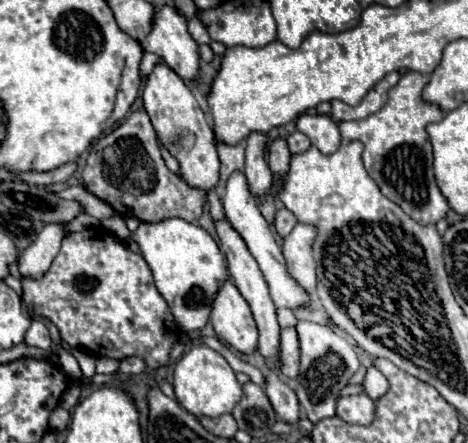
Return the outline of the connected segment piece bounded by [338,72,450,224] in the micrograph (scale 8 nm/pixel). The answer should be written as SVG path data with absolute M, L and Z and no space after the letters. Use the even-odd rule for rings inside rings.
M406 72L400 82L390 90L388 102L382 110L370 114L364 120L338 122L338 128L342 134L342 144L348 144L352 140L360 140L364 144L364 168L368 176L376 180L380 192L384 192L388 200L398 204L418 224L436 224L438 220L446 218L450 206L440 192L432 172L432 144L428 140L426 126L430 122L440 122L442 110L434 104L422 102L420 92L426 82L428 76L422 76L418 72Z

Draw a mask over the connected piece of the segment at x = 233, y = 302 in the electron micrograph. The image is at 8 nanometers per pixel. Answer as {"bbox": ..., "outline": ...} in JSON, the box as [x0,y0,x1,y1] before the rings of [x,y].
{"bbox":[210,280,258,354],"outline":[[[224,280],[220,284],[220,292],[216,292],[216,300],[212,302],[210,322],[220,340],[236,348],[238,352],[252,354],[258,344],[258,330],[252,318],[248,302],[242,298],[232,280]]]}

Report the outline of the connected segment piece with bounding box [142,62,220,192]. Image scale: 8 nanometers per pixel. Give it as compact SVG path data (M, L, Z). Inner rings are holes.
M158 62L146 80L142 98L144 98L144 110L148 112L158 138L170 150L170 154L174 154L178 158L182 178L190 186L202 188L206 192L210 188L216 188L220 162L218 162L218 154L216 154L214 134L212 134L210 126L206 124L204 112L198 106L192 90L186 86L186 82L180 76L176 76L176 72L172 72L172 68L168 68L164 62Z

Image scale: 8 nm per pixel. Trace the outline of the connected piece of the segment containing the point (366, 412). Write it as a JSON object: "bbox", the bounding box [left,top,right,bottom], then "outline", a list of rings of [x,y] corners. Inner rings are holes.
{"bbox":[336,394,374,426],"outline":[[[366,394],[340,398],[336,404],[336,414],[350,424],[364,424],[366,426],[374,418],[374,400]]]}

